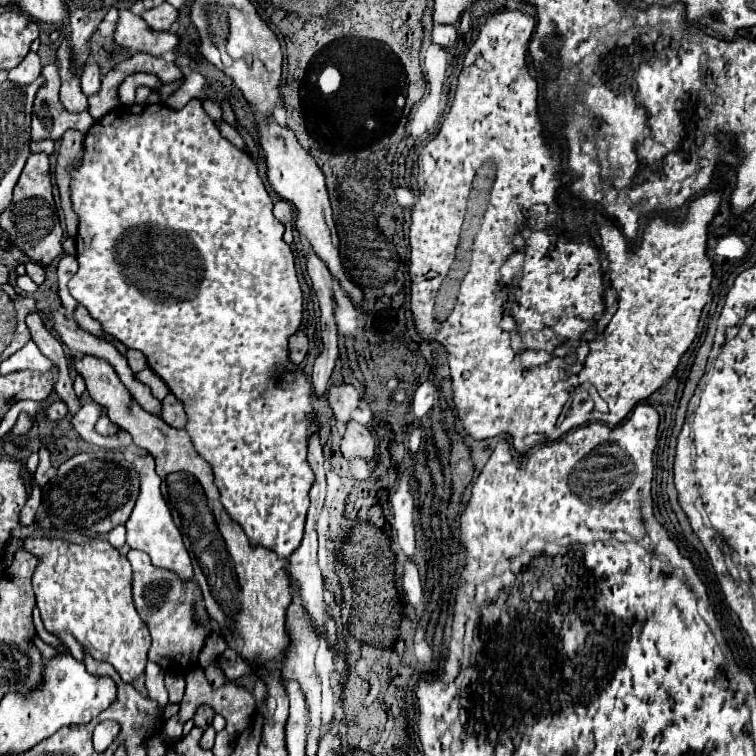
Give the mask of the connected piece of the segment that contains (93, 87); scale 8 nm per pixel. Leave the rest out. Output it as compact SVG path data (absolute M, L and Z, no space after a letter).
M88 61L82 69L82 75L80 75L80 85L82 85L82 91L86 97L94 95L100 89L100 79L102 79L102 73L100 73L98 63Z

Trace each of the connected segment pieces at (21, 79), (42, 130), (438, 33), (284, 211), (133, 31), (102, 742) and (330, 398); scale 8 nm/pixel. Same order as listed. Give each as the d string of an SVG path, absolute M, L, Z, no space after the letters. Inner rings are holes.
M28 53L26 59L8 73L8 79L12 79L12 83L18 85L28 85L38 75L40 75L40 57L36 53Z
M50 65L42 69L42 75L46 77L44 87L36 93L34 107L32 107L32 139L54 139L58 141L64 131L78 129L82 133L88 131L88 127L94 125L94 121L88 121L88 113L70 113L62 107L58 99L60 91L60 75L58 67Z
M434 25L432 43L448 49L448 47L454 45L454 41L456 41L456 29L452 25Z
M278 201L278 203L274 205L274 217L286 227L286 231L284 231L284 241L286 241L288 245L292 245L292 217L294 217L294 213L290 211L290 205L288 205L286 201Z
M128 9L120 11L114 41L132 51L150 53L154 57L160 57L166 51L174 51L178 47L178 37L174 33L160 33L146 27L146 21L138 15L132 15Z
M102 721L96 729L94 729L94 749L98 753L104 753L112 741L118 737L120 733L120 725L116 721Z
M343 382L339 385L330 385L328 387L326 401L328 401L334 417L338 419L338 429L342 429L344 423L352 420L352 410L358 407L361 399L363 399L361 394L351 384Z

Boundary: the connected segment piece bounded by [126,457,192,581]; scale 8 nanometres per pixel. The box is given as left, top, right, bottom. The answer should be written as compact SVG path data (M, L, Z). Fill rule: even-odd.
M136 457L134 465L138 467L138 473L142 477L142 487L140 487L136 507L134 507L132 515L130 515L130 519L126 521L126 545L130 549L138 549L138 551L148 553L154 567L174 571L178 579L188 581L188 579L192 579L192 561L190 561L190 555L188 555L186 547L184 547L182 535L180 535L178 527L172 521L170 509L168 509L166 501L162 499L160 477L154 471L154 459L152 457L144 457L144 459Z

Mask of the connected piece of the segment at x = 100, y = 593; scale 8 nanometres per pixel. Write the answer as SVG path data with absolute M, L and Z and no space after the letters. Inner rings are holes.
M104 535L90 537L86 543L74 543L58 537L26 537L26 539L10 539L6 545L6 553L14 555L16 551L30 551L38 557L38 565L34 571L32 587L36 593L36 603L42 615L42 623L48 631L68 631L82 643L88 653L96 661L110 663L124 683L132 683L145 671L146 655L150 649L150 633L146 631L146 623L138 617L134 609L134 601L130 595L130 563L122 557L110 543L106 543Z

